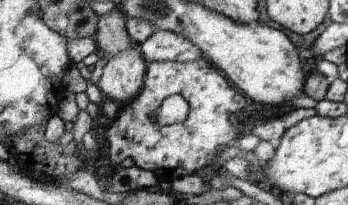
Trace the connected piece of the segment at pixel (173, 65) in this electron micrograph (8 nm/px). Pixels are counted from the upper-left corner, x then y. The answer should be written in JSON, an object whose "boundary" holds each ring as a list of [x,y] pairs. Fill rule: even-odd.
{"boundary":[[[204,56],[194,62],[152,62],[140,94],[134,100],[118,105],[117,115],[107,130],[111,170],[118,169],[122,160],[131,158],[136,166],[154,172],[162,182],[172,183],[193,174],[209,174],[216,148],[235,146],[239,134],[228,116],[236,114],[244,104],[244,96],[224,82],[222,74],[210,66]],[[176,95],[184,96],[190,103],[189,120],[184,124],[163,125],[160,108],[166,98]]]}

